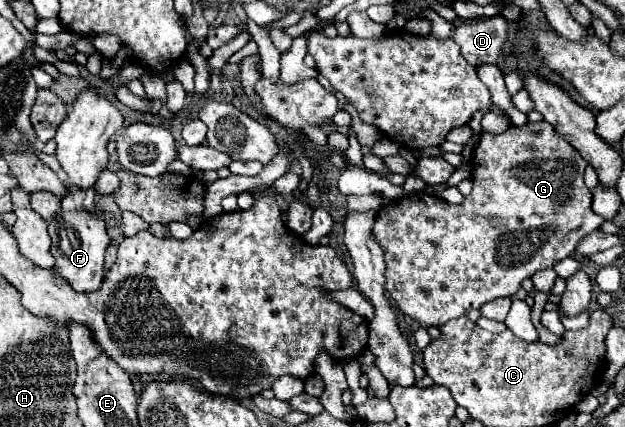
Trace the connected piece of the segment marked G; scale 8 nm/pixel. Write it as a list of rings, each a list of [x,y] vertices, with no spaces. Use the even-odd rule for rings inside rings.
[[[545,120],[529,122],[527,126],[511,126],[503,134],[483,132],[483,136],[473,152],[471,162],[473,162],[473,192],[471,192],[471,196],[467,196],[463,200],[461,206],[453,206],[437,196],[425,196],[425,192],[417,192],[417,196],[405,196],[405,198],[393,200],[393,204],[389,204],[377,212],[377,222],[373,226],[373,232],[385,250],[385,262],[387,262],[385,290],[387,290],[387,296],[397,304],[397,308],[403,314],[413,316],[423,326],[443,326],[449,320],[465,316],[467,310],[471,310],[471,308],[481,308],[485,302],[491,302],[491,300],[501,298],[501,296],[513,296],[521,288],[521,280],[533,276],[537,270],[551,268],[555,262],[567,258],[577,248],[577,244],[585,238],[585,234],[599,230],[601,224],[605,222],[603,216],[599,216],[591,210],[591,190],[583,182],[583,172],[587,168],[587,160],[583,160],[581,154],[569,142],[565,142],[559,134],[555,134],[553,126]],[[501,246],[511,246],[511,260],[509,262],[497,262],[497,250]]]

